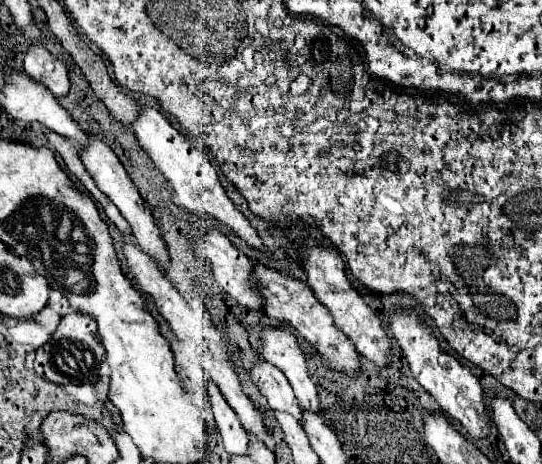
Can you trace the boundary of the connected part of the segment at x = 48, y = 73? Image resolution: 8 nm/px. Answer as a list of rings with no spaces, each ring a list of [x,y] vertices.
[[[37,44],[29,46],[29,50],[25,52],[23,66],[29,78],[47,86],[55,96],[65,96],[69,92],[67,68],[55,56],[51,56],[43,46]]]

